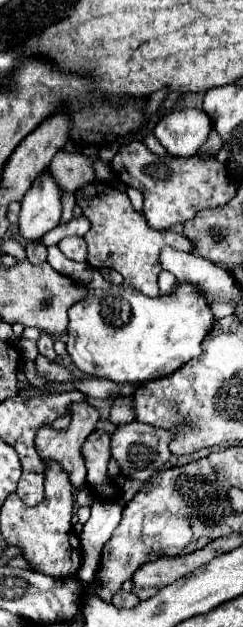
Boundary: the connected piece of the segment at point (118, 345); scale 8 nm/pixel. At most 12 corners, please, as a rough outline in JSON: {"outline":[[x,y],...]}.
{"outline":[[49,246],[87,288],[67,352],[113,382],[169,376],[201,354],[215,316],[179,282],[149,298]]}

